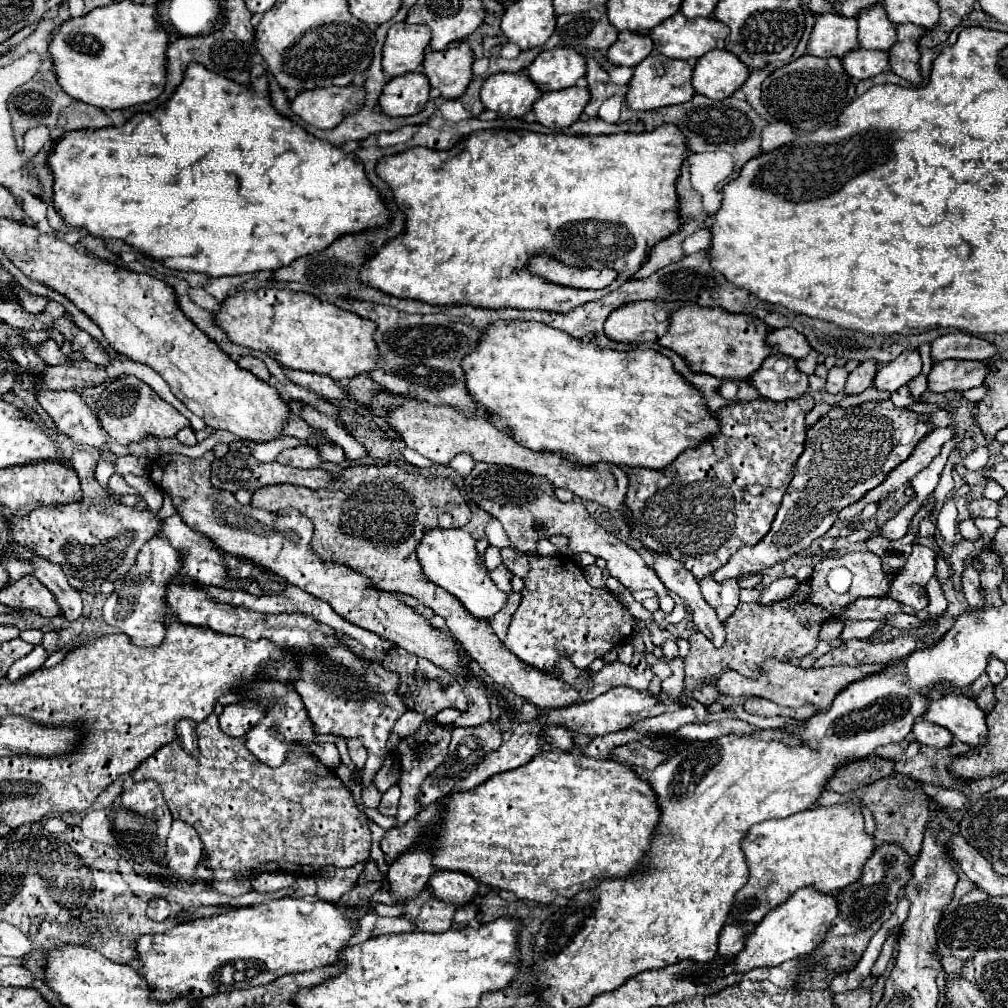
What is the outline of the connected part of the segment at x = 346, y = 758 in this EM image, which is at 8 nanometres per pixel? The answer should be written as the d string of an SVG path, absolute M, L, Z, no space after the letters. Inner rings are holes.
M339 737L336 746L338 748L339 754L340 754L340 761L341 763L344 763L350 770L356 770L356 766L352 762L349 753L348 748L346 745L346 739L343 737Z

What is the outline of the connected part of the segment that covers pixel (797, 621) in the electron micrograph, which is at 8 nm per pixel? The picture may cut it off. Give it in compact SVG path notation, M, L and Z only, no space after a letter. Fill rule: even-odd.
M852 552L842 558L828 558L824 562L818 562L814 568L814 574L806 582L800 582L794 596L786 600L780 600L768 606L740 602L734 614L724 622L724 630L726 630L724 646L716 648L702 632L694 632L688 638L690 652L684 658L686 696L698 700L704 706L710 706L716 700L718 692L714 690L714 692L698 694L702 680L714 678L722 674L726 668L738 670L740 674L748 678L756 678L760 672L760 664L768 656L774 656L784 662L794 660L794 658L804 658L818 644L818 630L824 620L840 616L842 608L860 596L884 596L888 592L890 580L892 578L884 576L880 558L876 554Z

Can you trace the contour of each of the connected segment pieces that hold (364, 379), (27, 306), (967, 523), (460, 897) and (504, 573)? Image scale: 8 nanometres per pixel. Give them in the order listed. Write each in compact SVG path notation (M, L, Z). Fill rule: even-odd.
M360 374L360 376L350 378L348 384L344 386L344 390L350 390L352 398L356 398L356 402L366 406L366 402L370 402L370 398L374 398L374 394L378 394L378 390L382 390L382 388L370 376Z
M12 280L11 286L14 293L18 295L22 307L29 313L41 312L50 301L47 297L32 295L14 280Z
M964 520L964 522L960 522L960 534L962 534L962 538L964 540L970 540L970 542L974 542L974 540L978 540L980 536L982 536L982 532L976 528L976 524L974 524L974 520Z
M436 870L430 876L430 888L434 890L434 896L450 902L450 904L466 904L470 900L474 900L474 896L478 894L478 884L472 876L464 874L464 872L456 872L456 870Z
M502 564L500 568L496 568L496 570L492 570L490 572L490 578L492 578L492 582L502 590L502 592L510 592L510 580L512 580L512 572Z

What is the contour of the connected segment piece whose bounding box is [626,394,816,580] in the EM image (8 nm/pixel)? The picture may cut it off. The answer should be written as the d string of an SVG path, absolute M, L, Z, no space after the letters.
M810 394L786 402L730 402L716 412L720 420L718 438L704 442L698 450L686 450L680 458L666 466L666 470L628 468L626 474L630 488L626 494L626 504L632 508L632 520L628 520L632 536L642 540L650 552L672 554L698 580L724 566L742 546L758 544L768 534L782 496L794 476L794 464L804 450L804 416L814 408L814 404L816 402Z

